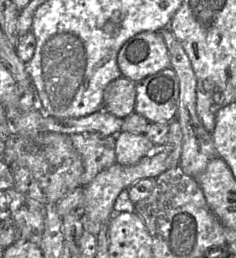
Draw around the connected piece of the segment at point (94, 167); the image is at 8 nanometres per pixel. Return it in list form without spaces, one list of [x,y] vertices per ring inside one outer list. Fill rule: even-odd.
[[[85,132],[71,134],[70,137],[84,166],[79,187],[86,186],[97,174],[116,163],[115,136]]]

